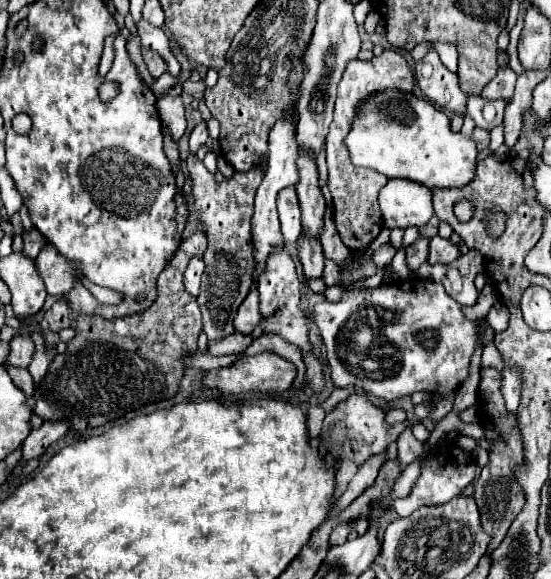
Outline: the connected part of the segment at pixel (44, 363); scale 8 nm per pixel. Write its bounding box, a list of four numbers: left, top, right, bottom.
[28,332,51,382]

